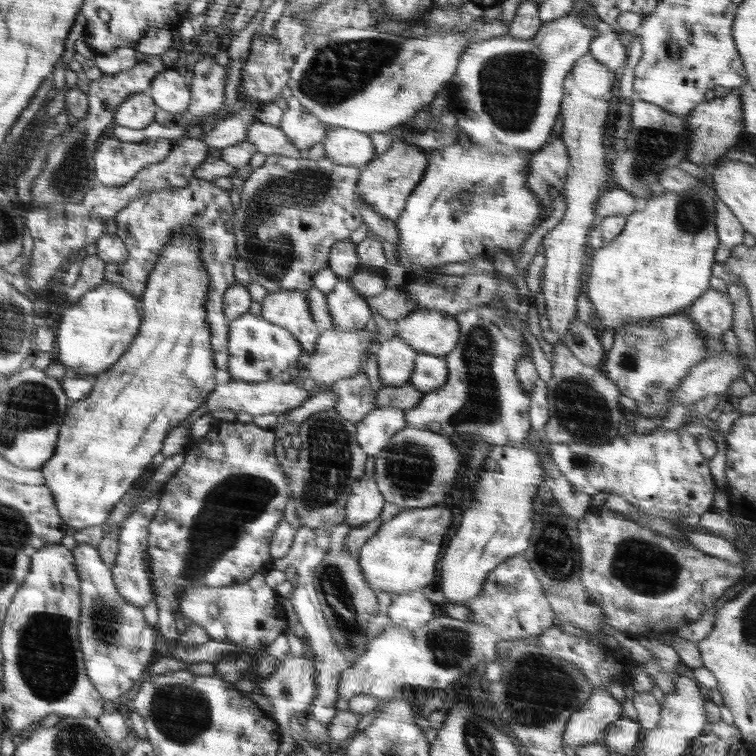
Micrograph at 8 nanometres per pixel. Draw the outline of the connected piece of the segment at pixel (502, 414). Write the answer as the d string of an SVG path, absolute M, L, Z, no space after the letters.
M491 304L470 307L454 317L460 323L460 338L455 347L444 356L449 370L448 379L444 385L428 391L418 402L418 406L404 410L405 424L430 429L447 437L468 432L490 446L524 442L532 425L528 414L530 397L522 389L522 383L514 370L520 358L531 358L532 348L526 343L522 332L506 323Z

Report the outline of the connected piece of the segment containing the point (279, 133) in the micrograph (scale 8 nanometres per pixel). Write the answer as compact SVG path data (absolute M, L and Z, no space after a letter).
M257 121L249 126L246 141L254 144L258 152L262 152L262 154L278 154L298 159L307 158L307 151L300 152L300 149L292 144L279 126L271 126Z

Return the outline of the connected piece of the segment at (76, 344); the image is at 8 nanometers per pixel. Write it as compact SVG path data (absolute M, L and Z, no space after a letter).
M103 282L84 293L78 302L63 310L61 323L56 328L58 363L68 368L68 374L90 377L112 367L138 334L142 320L138 308L141 308L141 299L114 283Z

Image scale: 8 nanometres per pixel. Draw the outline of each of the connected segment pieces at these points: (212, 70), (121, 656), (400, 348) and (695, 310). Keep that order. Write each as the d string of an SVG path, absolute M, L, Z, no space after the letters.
M210 56L194 65L192 76L191 100L186 111L197 118L215 114L225 101L226 68Z
M78 543L71 550L80 576L79 643L86 675L103 699L111 701L126 694L134 682L145 676L154 656L156 627L149 625L138 605L129 604L118 593L112 569L102 561L98 549Z
M394 334L392 339L381 339L378 349L378 375L381 386L400 386L412 374L418 351Z
M708 289L686 309L704 339L723 338L723 333L733 326L732 301L726 293Z

